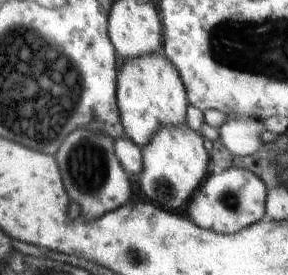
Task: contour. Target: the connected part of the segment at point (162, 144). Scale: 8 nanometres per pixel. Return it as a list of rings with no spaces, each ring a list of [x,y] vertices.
[[[163,125],[159,127],[148,140],[148,145],[142,148],[143,169],[139,173],[139,186],[145,192],[145,196],[155,202],[155,206],[167,209],[172,213],[182,213],[186,210],[188,202],[192,196],[198,191],[201,183],[208,176],[207,162],[209,162],[209,154],[203,147],[204,136],[197,133],[195,129],[191,129],[189,125]]]

